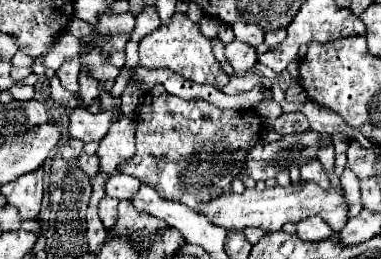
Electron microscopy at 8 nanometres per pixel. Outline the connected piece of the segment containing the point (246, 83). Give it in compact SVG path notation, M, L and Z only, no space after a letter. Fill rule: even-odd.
M249 71L249 73L241 75L241 77L231 75L231 79L229 79L225 91L227 91L229 95L245 93L245 91L251 91L255 85L259 85L261 81L263 81L263 77L261 77L261 73L257 73L257 71Z

